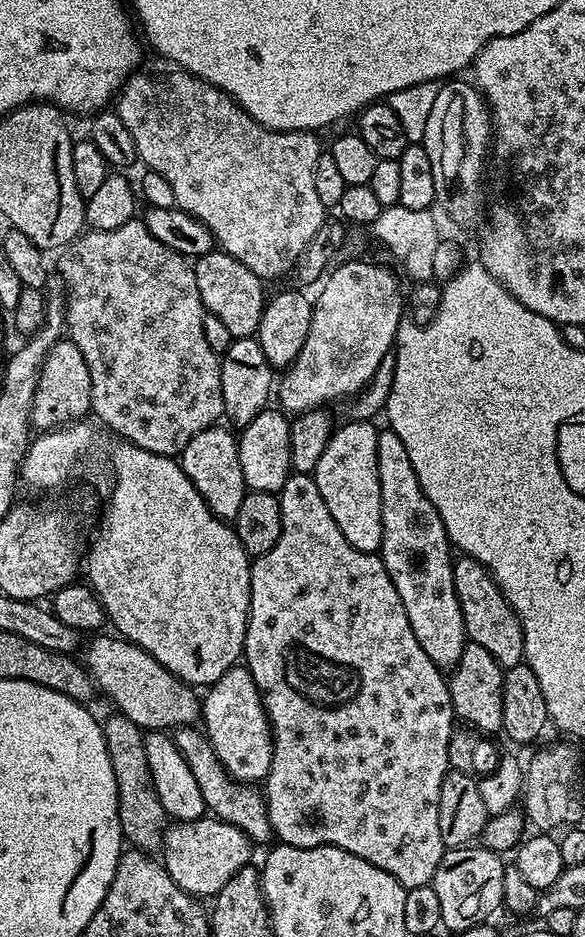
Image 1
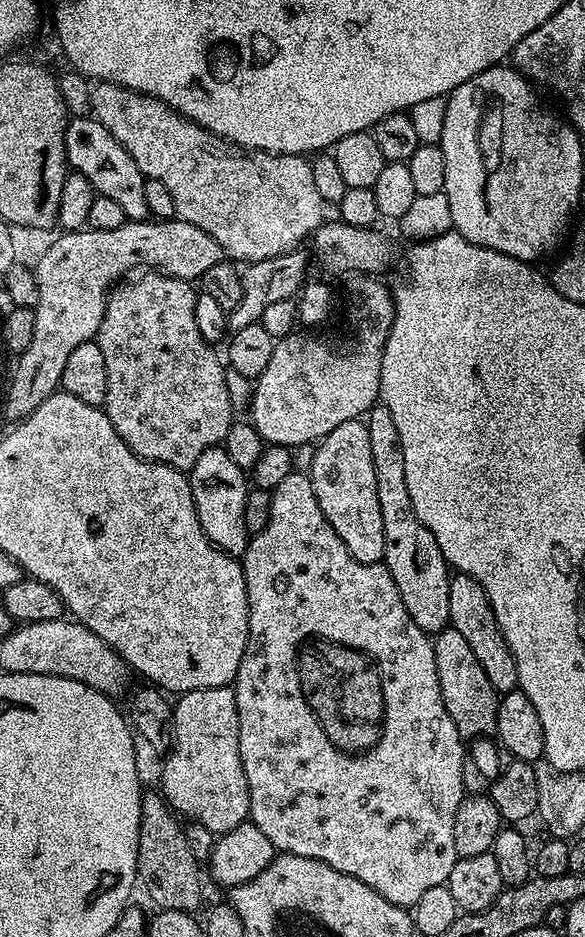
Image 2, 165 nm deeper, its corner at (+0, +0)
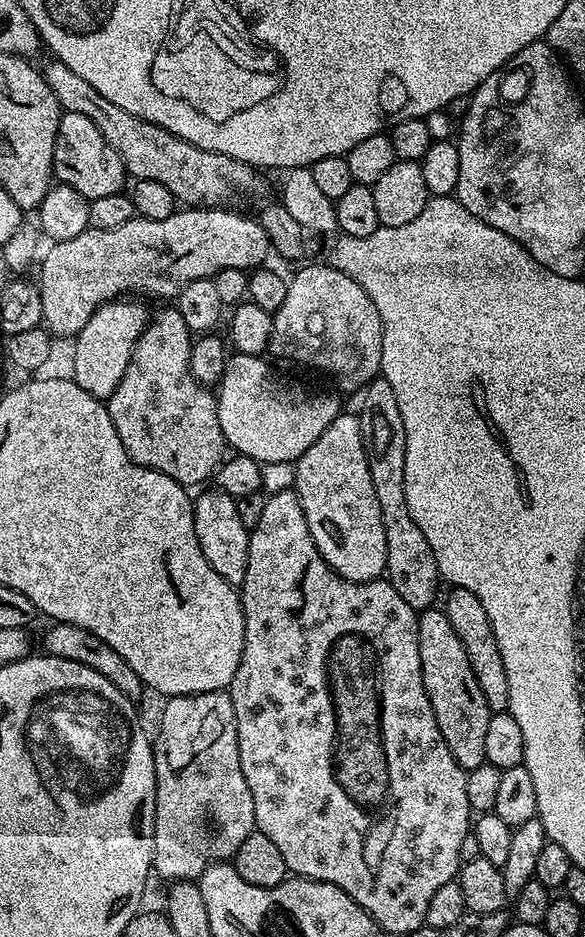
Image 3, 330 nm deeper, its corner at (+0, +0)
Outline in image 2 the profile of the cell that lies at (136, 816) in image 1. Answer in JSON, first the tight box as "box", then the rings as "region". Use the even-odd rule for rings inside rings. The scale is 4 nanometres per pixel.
{"box":[136,791,202,913],"region":[[[145,791],[140,797],[140,825],[138,826],[138,862],[136,863],[136,875],[139,883],[144,884],[148,896],[157,905],[157,909],[182,910],[183,912],[195,913],[200,904],[200,872],[202,876],[202,864],[194,858],[190,846],[186,842],[184,833],[185,825],[181,817],[173,812],[159,791]]]}

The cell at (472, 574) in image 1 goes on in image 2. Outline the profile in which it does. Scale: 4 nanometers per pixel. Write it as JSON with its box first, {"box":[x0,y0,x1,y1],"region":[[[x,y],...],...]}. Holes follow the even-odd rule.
{"box":[448,574,518,694],"region":[[[456,574],[448,581],[450,590],[450,618],[448,623],[466,642],[470,642],[470,650],[474,650],[478,662],[482,662],[482,671],[490,678],[490,686],[494,686],[497,694],[517,691],[518,666],[514,662],[514,654],[494,618],[494,610],[490,606],[490,598],[486,598],[486,590],[472,576]]]}

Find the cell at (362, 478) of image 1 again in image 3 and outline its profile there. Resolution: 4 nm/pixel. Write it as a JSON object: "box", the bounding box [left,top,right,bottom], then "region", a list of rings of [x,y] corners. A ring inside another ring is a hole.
{"box":[294,411,388,580],"region":[[[341,411],[330,426],[295,461],[296,482],[294,491],[302,502],[302,514],[306,514],[306,526],[310,526],[310,534],[314,538],[314,546],[322,554],[324,561],[342,578],[347,580],[375,580],[385,575],[388,566],[386,554],[386,530],[382,526],[382,510],[378,506],[378,494],[374,494],[374,482],[370,478],[368,455],[364,449],[364,439],[360,429],[360,417]]]}

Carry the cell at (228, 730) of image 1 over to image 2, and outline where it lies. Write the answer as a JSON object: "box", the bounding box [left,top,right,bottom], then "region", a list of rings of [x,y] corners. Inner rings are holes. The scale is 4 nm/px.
{"box":[159,687,250,834],"region":[[[231,687],[223,688],[203,688],[202,690],[190,690],[183,693],[179,697],[180,701],[175,701],[172,709],[172,747],[170,751],[163,757],[164,769],[160,772],[159,791],[165,800],[168,801],[169,808],[181,817],[187,818],[189,821],[198,823],[204,828],[208,828],[213,834],[223,834],[234,830],[239,824],[245,823],[249,819],[250,798],[248,797],[248,783],[246,782],[246,774],[242,770],[242,758],[240,757],[240,747],[238,746],[238,702],[236,701],[235,691]]]}

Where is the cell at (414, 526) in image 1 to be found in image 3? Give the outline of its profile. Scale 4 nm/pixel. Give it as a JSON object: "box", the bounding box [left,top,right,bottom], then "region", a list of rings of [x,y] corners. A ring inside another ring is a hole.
{"box":[358,378,442,610],"region":[[[382,378],[372,380],[364,389],[364,401],[360,404],[358,415],[360,429],[364,439],[364,449],[368,455],[370,478],[374,482],[374,494],[378,494],[378,506],[382,510],[382,526],[386,530],[386,554],[388,566],[386,579],[389,584],[402,594],[406,606],[423,610],[437,603],[436,587],[442,584],[440,571],[434,562],[434,550],[430,550],[430,542],[426,542],[426,534],[418,530],[418,522],[410,518],[410,510],[406,506],[406,429],[402,427],[402,413],[398,411],[398,401],[394,399],[394,389],[390,382]]]}

